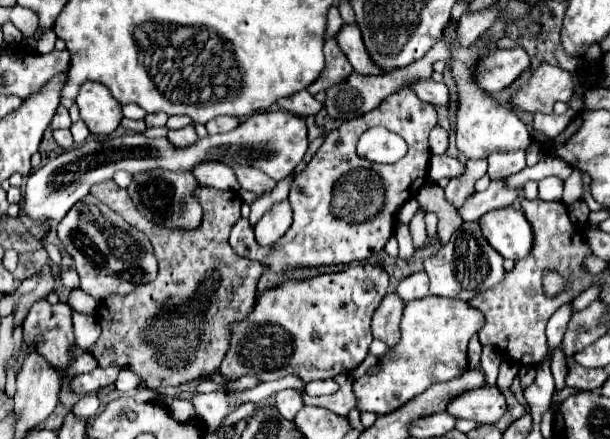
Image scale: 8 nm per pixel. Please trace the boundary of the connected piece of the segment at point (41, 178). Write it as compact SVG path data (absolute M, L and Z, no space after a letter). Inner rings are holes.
M262 110L252 116L248 116L244 122L240 122L238 128L224 134L208 134L204 138L198 138L194 144L186 148L176 148L166 136L162 138L146 138L144 134L126 134L116 136L108 140L90 140L80 148L72 148L68 152L62 152L42 168L38 168L34 174L26 180L26 192L24 200L20 202L22 212L34 220L60 220L64 214L80 202L80 198L86 198L90 188L96 182L112 180L114 172L124 170L130 174L148 172L148 170L186 170L192 172L192 166L198 166L200 162L224 162L228 166L252 166L262 172L266 172L274 180L282 180L288 176L304 158L308 150L308 128L306 120L288 114L282 110Z

